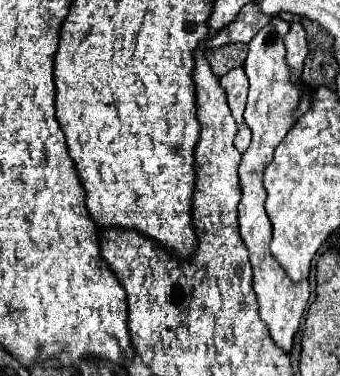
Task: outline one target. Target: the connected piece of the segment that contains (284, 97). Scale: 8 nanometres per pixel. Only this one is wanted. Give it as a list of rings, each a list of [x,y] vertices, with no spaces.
[[[272,17],[272,21],[256,33],[256,37],[250,41],[250,51],[244,63],[244,71],[248,75],[249,91],[244,119],[246,125],[252,131],[252,143],[248,151],[242,153],[242,163],[238,167],[240,187],[242,187],[242,199],[238,203],[240,211],[240,235],[242,241],[250,253],[250,263],[254,271],[254,291],[258,295],[260,303],[260,319],[268,325],[272,339],[282,347],[284,351],[292,349],[294,333],[298,331],[304,307],[308,303],[308,279],[302,279],[302,283],[294,283],[286,271],[282,271],[280,263],[270,253],[270,237],[272,237],[272,223],[266,215],[264,201],[266,191],[262,185],[262,173],[270,165],[274,149],[278,143],[286,137],[286,133],[294,125],[294,111],[298,109],[302,89],[292,81],[290,67],[286,65],[286,51],[284,51],[284,35],[288,33],[290,25],[282,21],[280,17]]]

